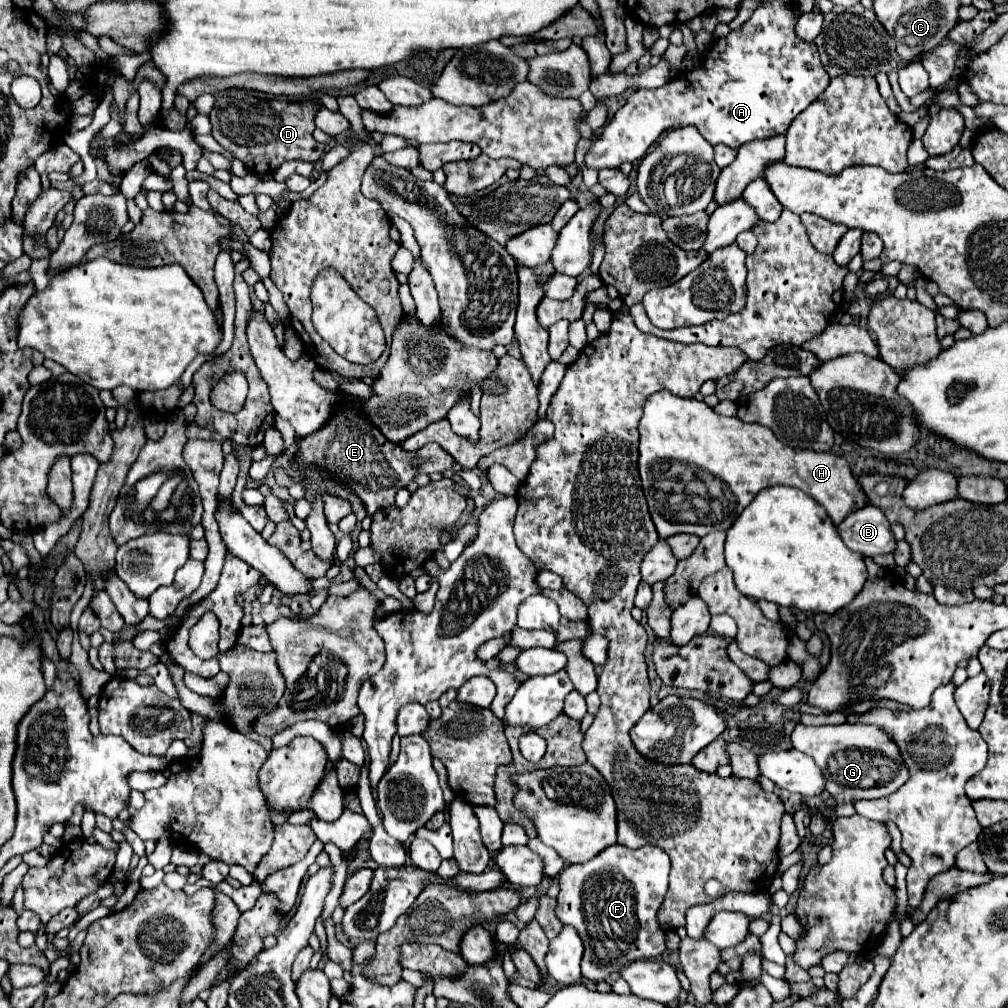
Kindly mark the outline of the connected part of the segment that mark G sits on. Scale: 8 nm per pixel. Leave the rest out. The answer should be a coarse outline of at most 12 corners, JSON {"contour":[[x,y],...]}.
{"contour":[[797,725],[795,749],[837,803],[879,799],[909,779],[877,725]]}

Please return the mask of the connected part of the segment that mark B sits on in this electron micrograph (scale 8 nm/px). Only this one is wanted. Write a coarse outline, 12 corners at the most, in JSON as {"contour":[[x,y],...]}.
{"contour":[[875,505],[851,513],[837,529],[865,557],[893,553],[889,521]]}

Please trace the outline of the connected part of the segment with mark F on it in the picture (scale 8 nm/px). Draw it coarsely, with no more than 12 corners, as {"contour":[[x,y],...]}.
{"contour":[[611,845],[559,873],[557,917],[605,981],[665,951],[669,857]]}

